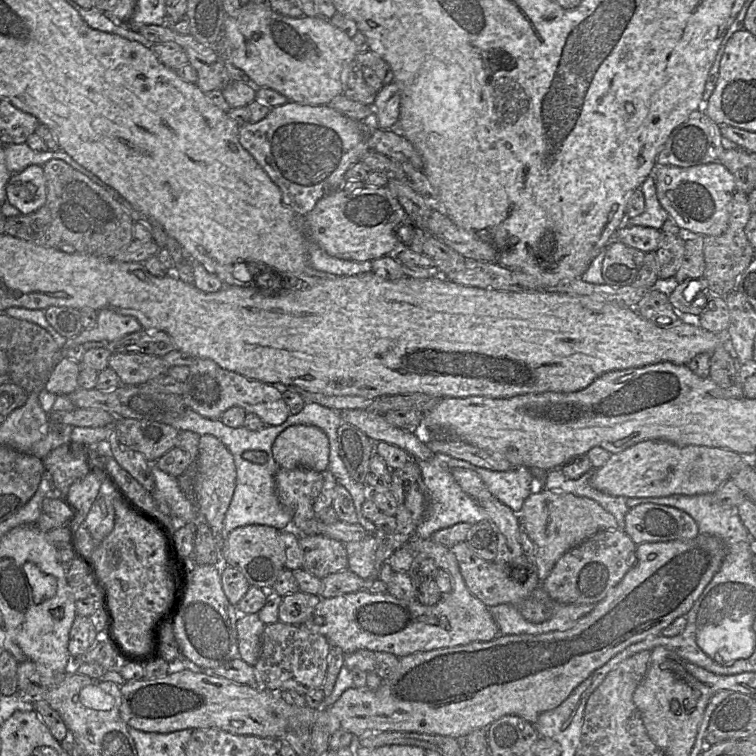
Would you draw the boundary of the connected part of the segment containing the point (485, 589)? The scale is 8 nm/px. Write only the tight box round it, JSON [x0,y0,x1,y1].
[450,542,552,623]

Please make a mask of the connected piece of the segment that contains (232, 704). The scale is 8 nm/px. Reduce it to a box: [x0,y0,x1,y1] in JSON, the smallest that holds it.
[120,534,725,740]

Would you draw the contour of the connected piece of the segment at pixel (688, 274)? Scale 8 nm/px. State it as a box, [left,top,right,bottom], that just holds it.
[674,235,705,283]

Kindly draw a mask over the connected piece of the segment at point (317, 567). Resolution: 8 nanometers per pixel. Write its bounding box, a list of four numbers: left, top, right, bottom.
[298,534,348,579]

